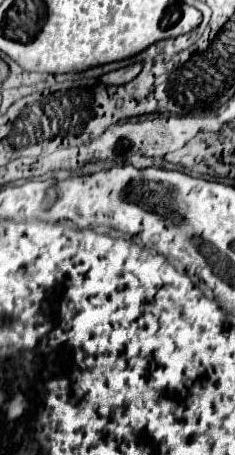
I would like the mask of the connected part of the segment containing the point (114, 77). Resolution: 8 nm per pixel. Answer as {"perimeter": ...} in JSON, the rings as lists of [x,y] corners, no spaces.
{"perimeter":[[[135,62],[135,64],[129,64],[129,66],[125,66],[125,68],[121,68],[121,70],[115,70],[115,72],[109,72],[109,74],[105,74],[103,76],[103,82],[109,82],[109,84],[125,84],[125,82],[129,82],[129,80],[133,80],[139,72],[141,72],[141,68],[143,68],[143,62]]]}

